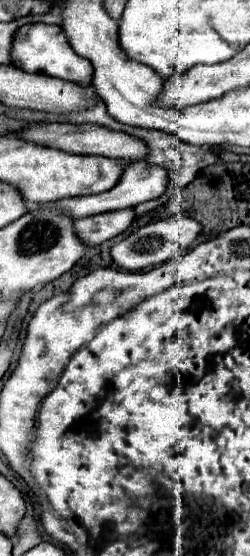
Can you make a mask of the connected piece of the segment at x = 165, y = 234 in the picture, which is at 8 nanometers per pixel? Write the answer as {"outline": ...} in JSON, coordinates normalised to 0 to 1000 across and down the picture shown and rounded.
{"outline":[[[664,392],[536,414],[520,424],[504,424],[496,432],[480,432],[440,446],[440,460],[496,486],[576,486],[728,457],[792,421],[800,421],[800,403],[768,392]]]}

